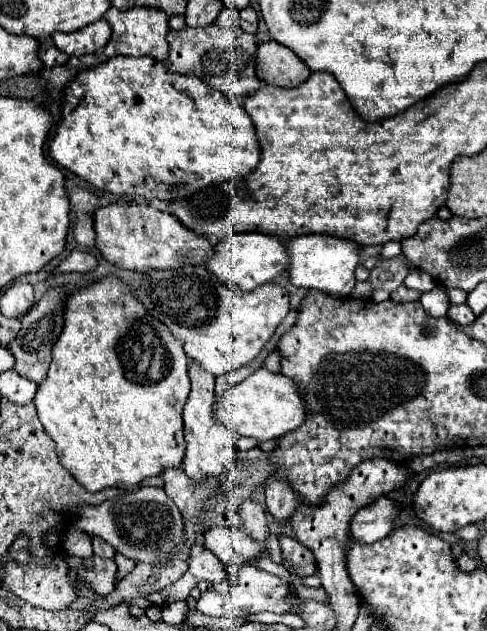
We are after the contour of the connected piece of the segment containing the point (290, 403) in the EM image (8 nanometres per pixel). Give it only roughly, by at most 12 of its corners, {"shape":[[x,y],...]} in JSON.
{"shape":[[261,367],[215,407],[231,431],[261,443],[307,419],[299,385]]}

